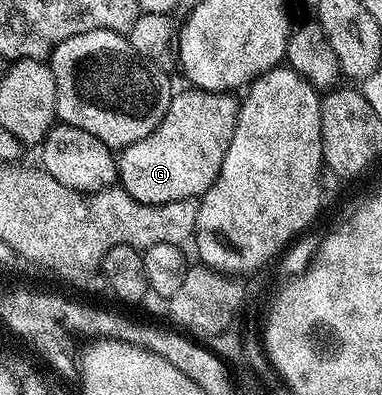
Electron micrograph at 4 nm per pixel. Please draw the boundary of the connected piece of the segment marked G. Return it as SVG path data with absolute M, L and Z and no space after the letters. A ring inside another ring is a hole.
M185 87L182 93L180 90L159 127L147 139L139 139L139 143L120 150L117 157L120 188L144 205L162 205L188 197L200 199L215 183L227 147L231 147L231 139L237 134L238 108L238 98L232 92L208 93L192 87Z

